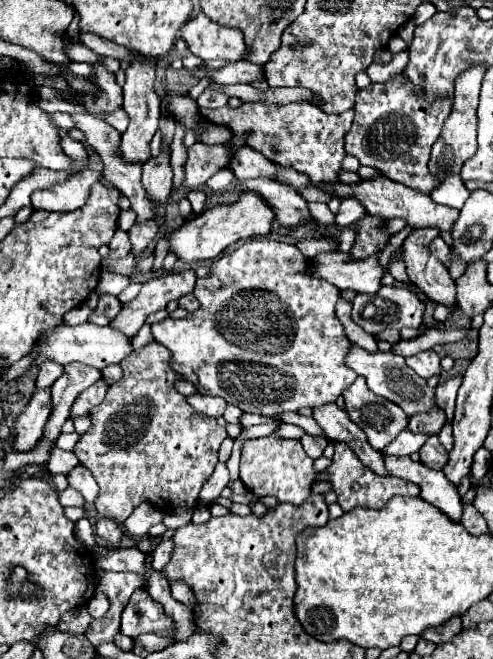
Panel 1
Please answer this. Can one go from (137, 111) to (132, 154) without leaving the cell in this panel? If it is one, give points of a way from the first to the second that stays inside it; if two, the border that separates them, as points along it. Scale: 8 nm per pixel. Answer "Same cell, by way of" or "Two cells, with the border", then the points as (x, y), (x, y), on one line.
Same cell, by way of (132, 132)

